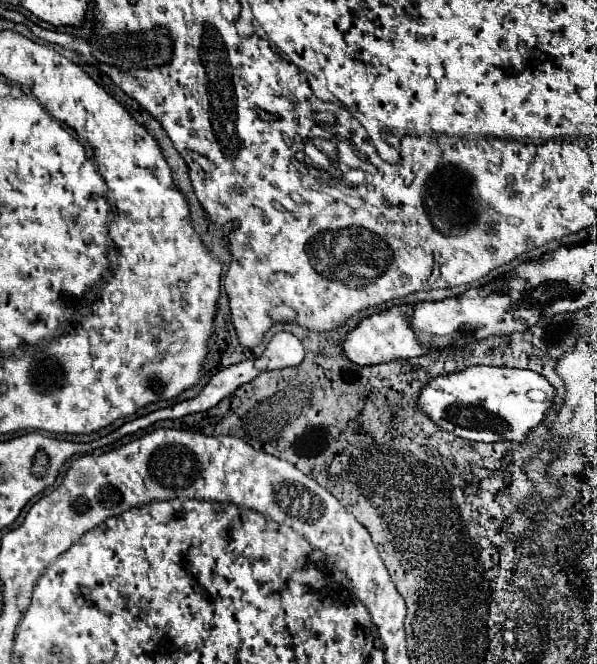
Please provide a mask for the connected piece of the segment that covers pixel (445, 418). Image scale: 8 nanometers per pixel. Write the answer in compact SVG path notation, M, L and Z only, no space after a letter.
M473 366L455 374L433 378L419 396L419 408L429 414L429 418L437 420L437 424L459 438L475 440L475 442L517 442L525 444L533 428L537 428L549 414L555 404L555 388L533 370L513 370L513 368L497 368L497 366Z

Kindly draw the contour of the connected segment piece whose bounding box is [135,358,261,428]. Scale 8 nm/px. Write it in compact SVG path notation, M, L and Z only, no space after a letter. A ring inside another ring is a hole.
M253 358L251 360L245 360L245 362L239 362L235 366L229 366L229 368L223 368L221 372L217 372L209 384L203 388L203 392L191 400L185 400L185 402L179 402L175 406L169 406L169 408L161 408L157 412L151 412L147 416L141 416L137 418L135 422L139 422L139 428L147 428L159 420L175 420L175 418L183 418L187 414L195 414L195 412L205 412L205 410L211 410L215 408L223 398L229 398L237 392L239 386L251 382L253 378L257 378L261 374L261 370L255 368L253 364Z

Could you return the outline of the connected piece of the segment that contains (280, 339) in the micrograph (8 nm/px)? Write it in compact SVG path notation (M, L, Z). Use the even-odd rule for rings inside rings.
M277 332L263 356L269 360L269 370L277 370L277 368L287 368L287 366L297 366L303 362L303 356L305 356L305 350L303 350L303 344L301 340L291 334L291 332Z

